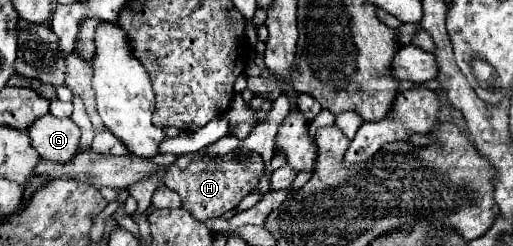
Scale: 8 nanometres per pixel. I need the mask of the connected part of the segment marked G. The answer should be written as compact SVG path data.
M54 115L40 117L26 133L32 141L32 147L46 161L68 163L82 151L80 129L70 117L64 119L58 119Z

